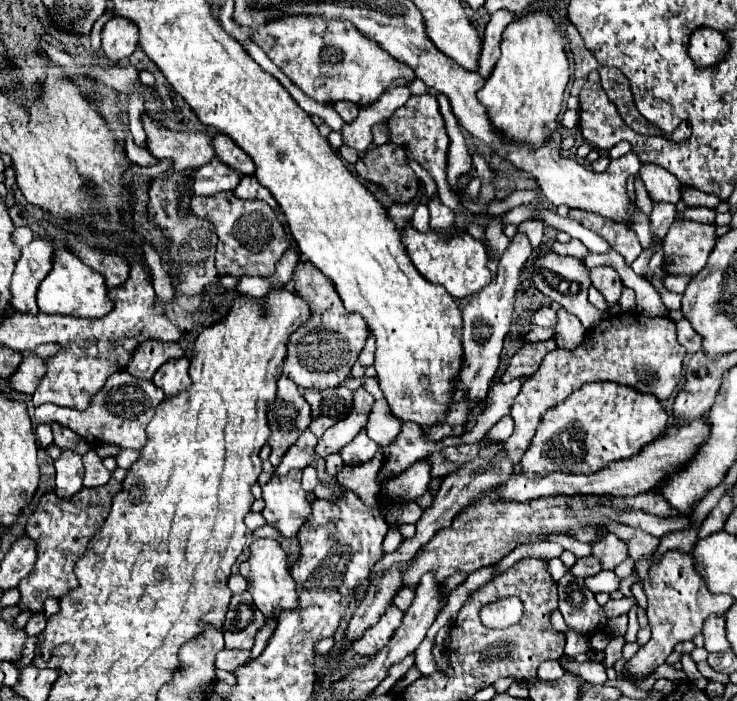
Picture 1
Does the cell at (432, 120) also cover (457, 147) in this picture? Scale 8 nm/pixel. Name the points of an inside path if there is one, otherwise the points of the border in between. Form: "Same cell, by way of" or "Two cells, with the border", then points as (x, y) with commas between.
Two cells, with the border (435, 93), (440, 112), (444, 117), (446, 132), (451, 140), (450, 149), (448, 150), (447, 179), (452, 189)

